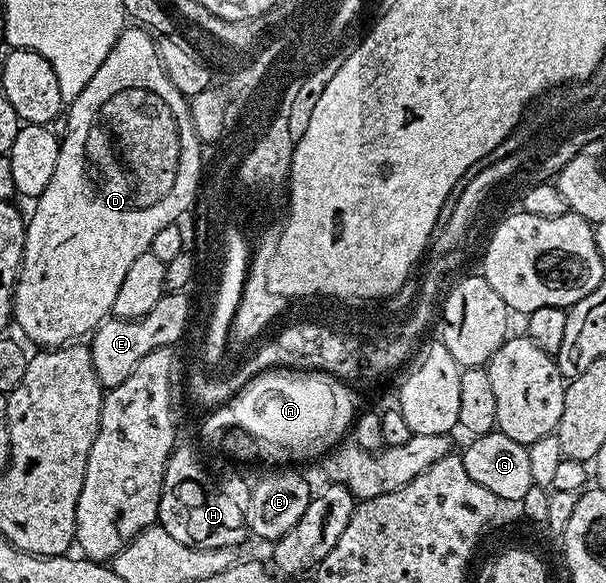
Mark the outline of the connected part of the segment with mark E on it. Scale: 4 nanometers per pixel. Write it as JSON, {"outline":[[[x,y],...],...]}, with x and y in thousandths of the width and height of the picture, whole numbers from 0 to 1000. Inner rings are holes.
{"outline":[[[274,503],[256,523],[256,530],[249,530],[249,537],[243,537],[233,547],[195,547],[182,544],[152,569],[150,583],[145,590],[150,605],[150,619],[157,626],[157,640],[160,652],[167,655],[168,666],[178,667],[196,660],[203,654],[210,654],[210,647],[216,647],[216,640],[223,633],[223,626],[229,626],[229,619],[236,619],[236,612],[243,612],[243,605],[249,605],[264,595],[284,597],[285,588],[292,588],[305,575],[305,566],[312,561],[312,513],[305,503]]]}

